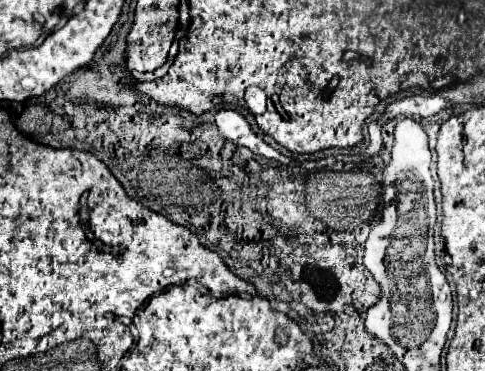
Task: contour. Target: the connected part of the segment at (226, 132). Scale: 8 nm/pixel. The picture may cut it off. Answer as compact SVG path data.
M230 109L228 111L218 111L216 113L216 125L220 129L220 135L224 139L228 139L230 143L248 147L252 153L256 153L260 157L266 157L266 159L276 159L276 161L282 159L282 155L278 151L274 151L266 141L262 141L252 131L248 121L240 113L230 111Z

